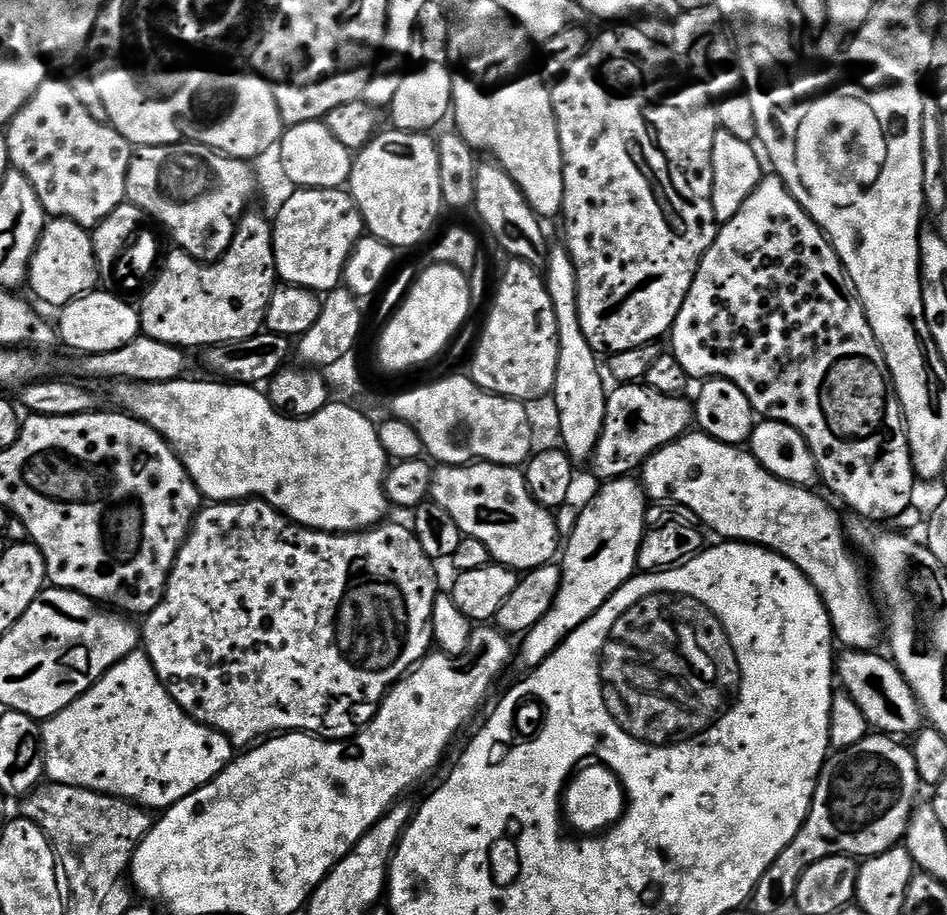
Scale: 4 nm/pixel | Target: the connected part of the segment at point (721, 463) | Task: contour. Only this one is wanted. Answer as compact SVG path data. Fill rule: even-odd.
M699 430L689 431L683 436L679 436L672 444L667 444L665 448L660 448L657 452L649 456L642 465L642 483L645 493L652 502L672 502L686 506L690 510L694 510L694 514L699 518L701 525L709 532L717 532L717 537L723 538L728 542L743 542L745 544L758 544L762 548L768 548L771 552L777 552L782 558L786 558L790 562L794 562L794 566L798 566L798 570L802 570L802 574L806 574L808 581L818 590L818 594L822 598L822 602L828 611L828 617L832 620L832 630L837 641L844 643L843 647L848 650L858 652L866 652L877 647L876 643L882 640L882 616L878 611L877 601L874 599L873 593L870 591L869 581L866 579L866 572L860 569L858 561L852 557L854 551L853 545L850 543L849 533L844 532L844 528L840 525L840 516L823 500L820 496L812 493L813 489L808 486L799 484L788 484L785 480L779 480L777 476L772 476L765 468L757 462L752 456L751 451L745 450L743 447L735 444L723 444L714 438L704 435Z

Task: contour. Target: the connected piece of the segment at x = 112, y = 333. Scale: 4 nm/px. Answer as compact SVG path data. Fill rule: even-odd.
M93 290L85 296L79 296L59 309L59 339L65 340L76 354L118 350L126 346L126 342L141 335L140 313L133 305L131 308L128 304L131 303L125 297L107 290Z

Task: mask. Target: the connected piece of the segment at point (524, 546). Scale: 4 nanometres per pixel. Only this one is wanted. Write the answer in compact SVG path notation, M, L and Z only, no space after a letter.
M483 462L439 465L432 474L430 500L458 522L461 537L478 538L495 563L523 574L557 559L562 532L560 536L555 515L532 497L519 467Z

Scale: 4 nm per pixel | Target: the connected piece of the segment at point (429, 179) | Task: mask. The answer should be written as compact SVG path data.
M381 131L355 153L346 188L362 214L367 235L397 250L422 243L444 208L436 140L423 132Z

